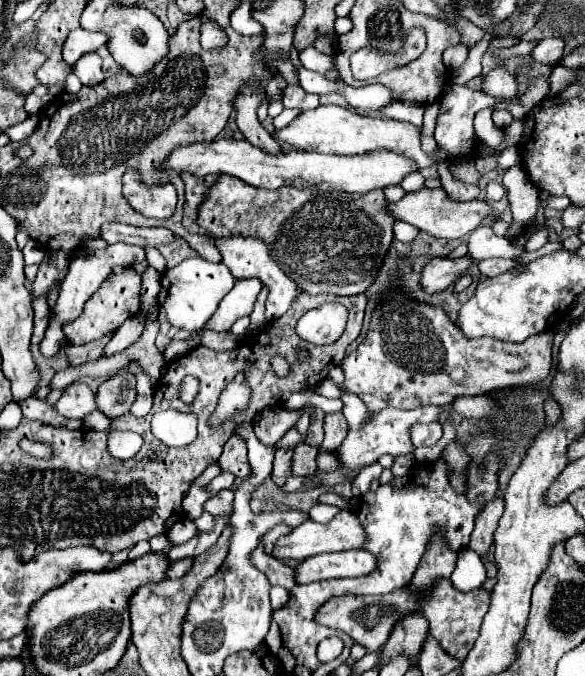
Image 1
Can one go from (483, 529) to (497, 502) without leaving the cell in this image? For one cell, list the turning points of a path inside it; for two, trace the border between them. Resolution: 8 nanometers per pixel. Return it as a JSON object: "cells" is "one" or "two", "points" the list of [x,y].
{"cells":"one","points":[[489,518]]}

